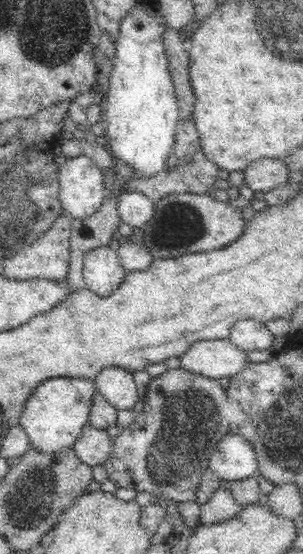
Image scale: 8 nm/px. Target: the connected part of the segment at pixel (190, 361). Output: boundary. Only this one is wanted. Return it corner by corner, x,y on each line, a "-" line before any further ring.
228,339
197,340
180,356
181,368
211,379
234,376
246,368
247,352

